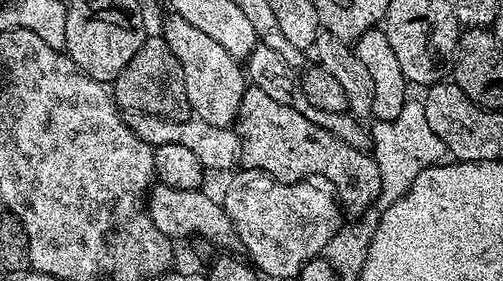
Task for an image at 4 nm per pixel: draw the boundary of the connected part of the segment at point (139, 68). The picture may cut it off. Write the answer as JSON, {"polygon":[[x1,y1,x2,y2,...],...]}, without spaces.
{"polygon":[[160,35,145,36,142,47,134,51,134,59,130,59,130,63,122,67,116,80,111,82,110,92,117,106,124,111,149,113,175,121,183,121,190,113,186,99,184,68]]}

